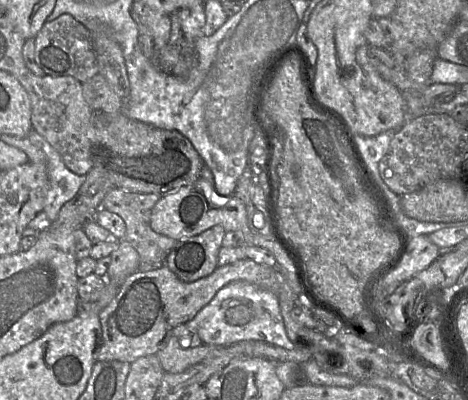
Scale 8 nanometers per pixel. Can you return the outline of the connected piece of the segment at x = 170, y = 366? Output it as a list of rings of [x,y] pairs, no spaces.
[[[172,334],[165,347],[155,355],[159,359],[164,372],[180,373],[222,347],[225,346],[213,346],[203,343],[197,347],[182,348],[180,339]]]

